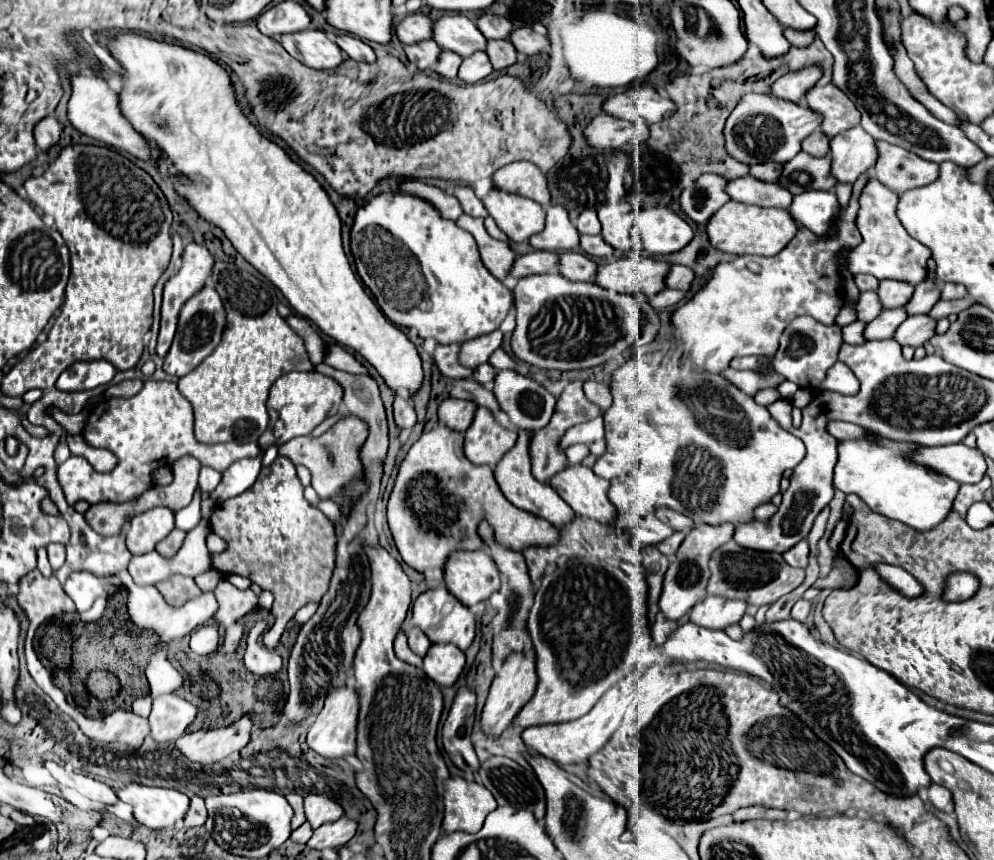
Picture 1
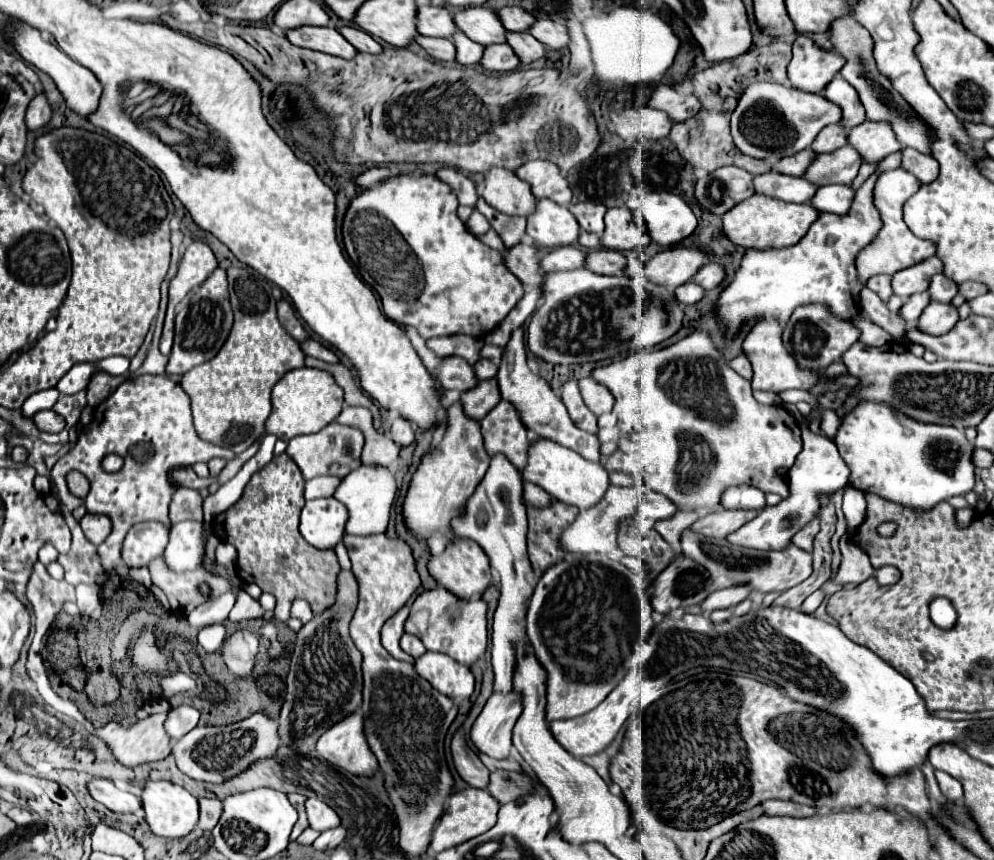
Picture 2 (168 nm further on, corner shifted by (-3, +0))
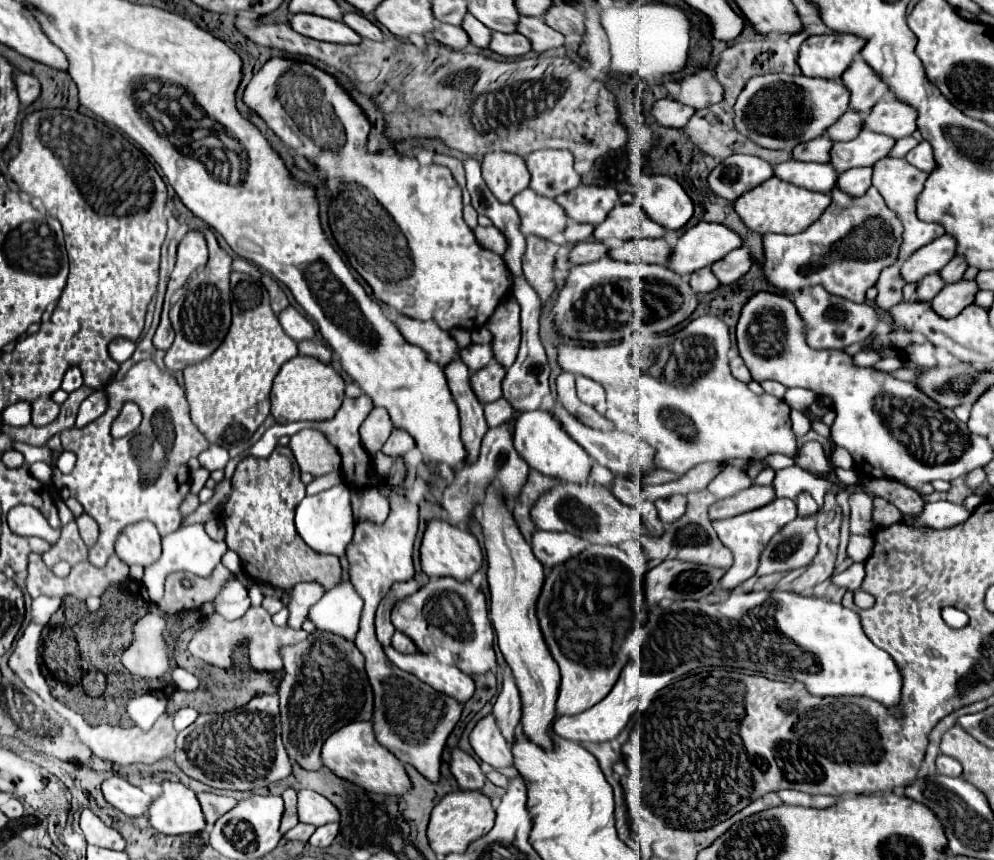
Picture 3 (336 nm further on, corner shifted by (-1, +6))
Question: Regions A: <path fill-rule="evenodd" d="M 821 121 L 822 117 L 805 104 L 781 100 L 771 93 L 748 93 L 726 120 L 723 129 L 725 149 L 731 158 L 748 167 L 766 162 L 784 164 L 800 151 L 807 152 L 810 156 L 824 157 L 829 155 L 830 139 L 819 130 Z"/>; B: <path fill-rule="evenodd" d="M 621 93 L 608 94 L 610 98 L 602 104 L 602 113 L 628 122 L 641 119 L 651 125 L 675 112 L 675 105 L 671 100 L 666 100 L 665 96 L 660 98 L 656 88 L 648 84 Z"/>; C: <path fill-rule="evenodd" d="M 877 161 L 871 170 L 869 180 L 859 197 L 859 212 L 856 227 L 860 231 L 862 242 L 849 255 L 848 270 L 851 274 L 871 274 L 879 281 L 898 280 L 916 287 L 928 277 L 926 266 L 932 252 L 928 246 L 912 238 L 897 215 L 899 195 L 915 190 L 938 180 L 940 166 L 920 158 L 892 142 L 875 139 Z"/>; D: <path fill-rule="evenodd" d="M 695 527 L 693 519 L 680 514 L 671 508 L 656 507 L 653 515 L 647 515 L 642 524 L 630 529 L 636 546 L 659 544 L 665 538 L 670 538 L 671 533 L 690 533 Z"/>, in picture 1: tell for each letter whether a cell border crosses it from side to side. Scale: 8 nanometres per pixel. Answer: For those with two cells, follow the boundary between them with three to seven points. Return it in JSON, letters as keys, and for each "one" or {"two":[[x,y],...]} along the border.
{"A":{"two":[[818,129],[815,129],[800,143],[801,150]]},"B":"one","C":{"two":[[871,175],[885,185],[899,194]]},"D":{"two":[[653,514],[664,522],[675,531]]}}

